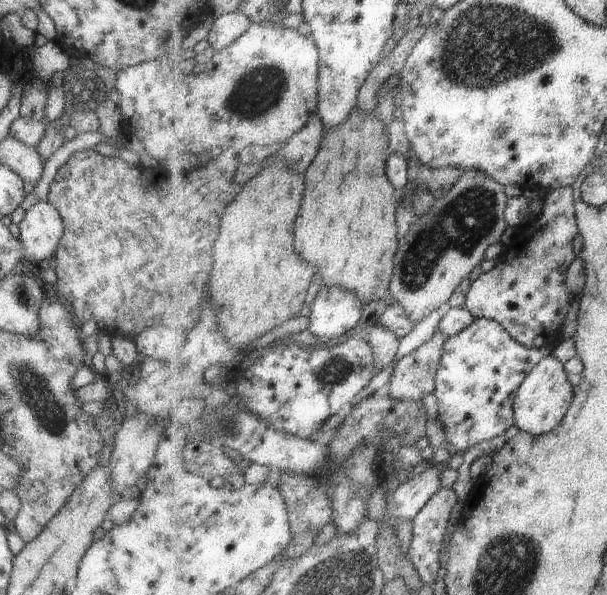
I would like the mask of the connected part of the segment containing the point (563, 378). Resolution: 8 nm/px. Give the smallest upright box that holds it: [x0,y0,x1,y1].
[514,354,575,436]

